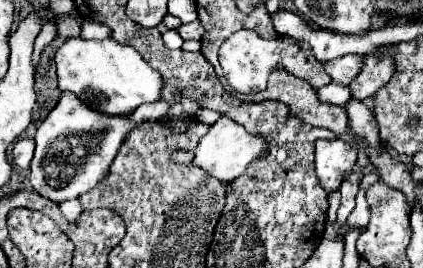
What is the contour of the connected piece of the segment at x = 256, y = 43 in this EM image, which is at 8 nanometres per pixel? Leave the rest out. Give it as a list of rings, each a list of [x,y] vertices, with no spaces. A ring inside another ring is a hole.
[[[239,30],[223,42],[223,46],[219,50],[219,62],[225,70],[227,82],[237,92],[243,92],[243,94],[261,92],[267,86],[269,72],[277,70],[277,68],[293,74],[295,78],[307,80],[315,90],[331,82],[329,74],[323,70],[323,64],[309,50],[303,50],[303,46],[299,46],[297,40],[293,40],[289,36],[279,36],[275,40],[266,40],[253,30]]]

